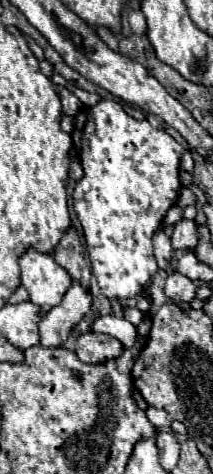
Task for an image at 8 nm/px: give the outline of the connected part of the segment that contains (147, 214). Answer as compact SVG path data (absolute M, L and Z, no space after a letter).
M99 100L95 106L81 108L81 112L75 116L75 128L71 132L71 138L83 166L83 178L77 180L77 186L73 190L73 208L83 226L87 252L101 294L111 300L137 296L157 272L151 238L161 228L165 212L179 198L179 158L185 148L165 130L151 126L147 120L131 118L121 108L121 104L113 100Z

